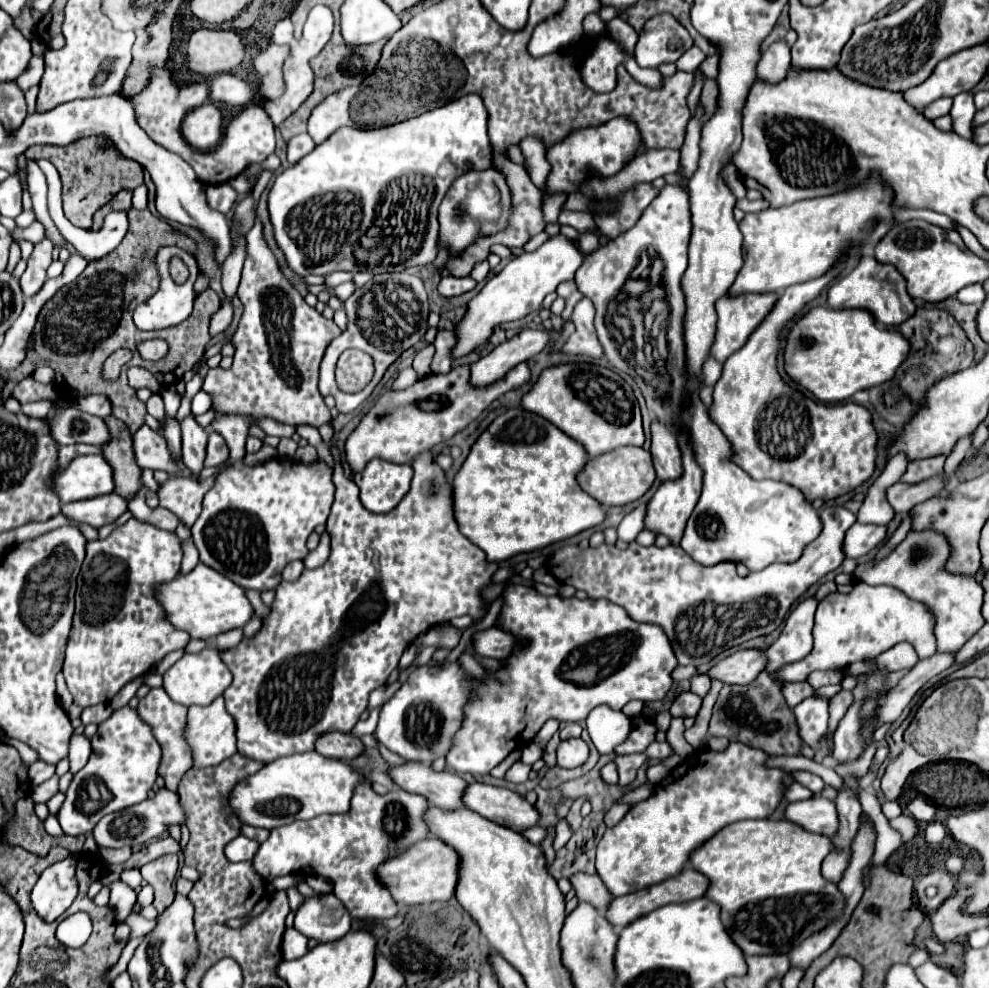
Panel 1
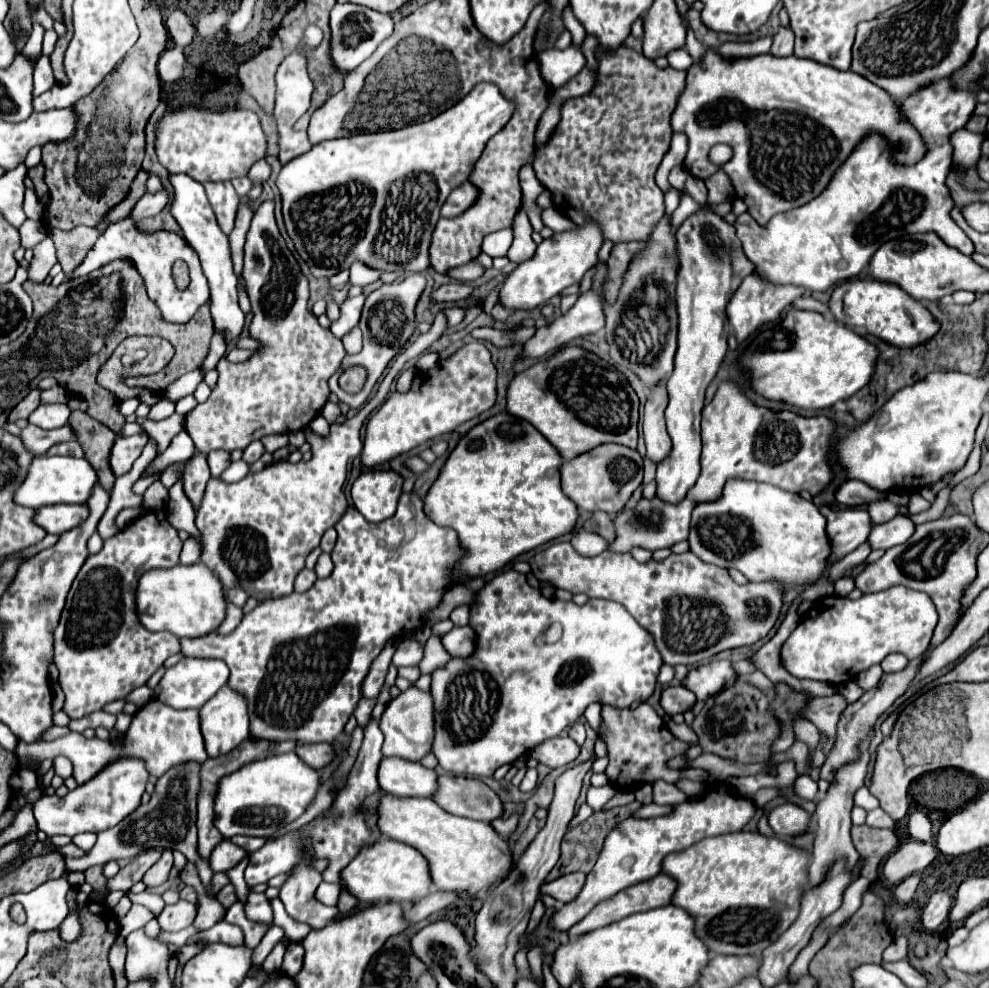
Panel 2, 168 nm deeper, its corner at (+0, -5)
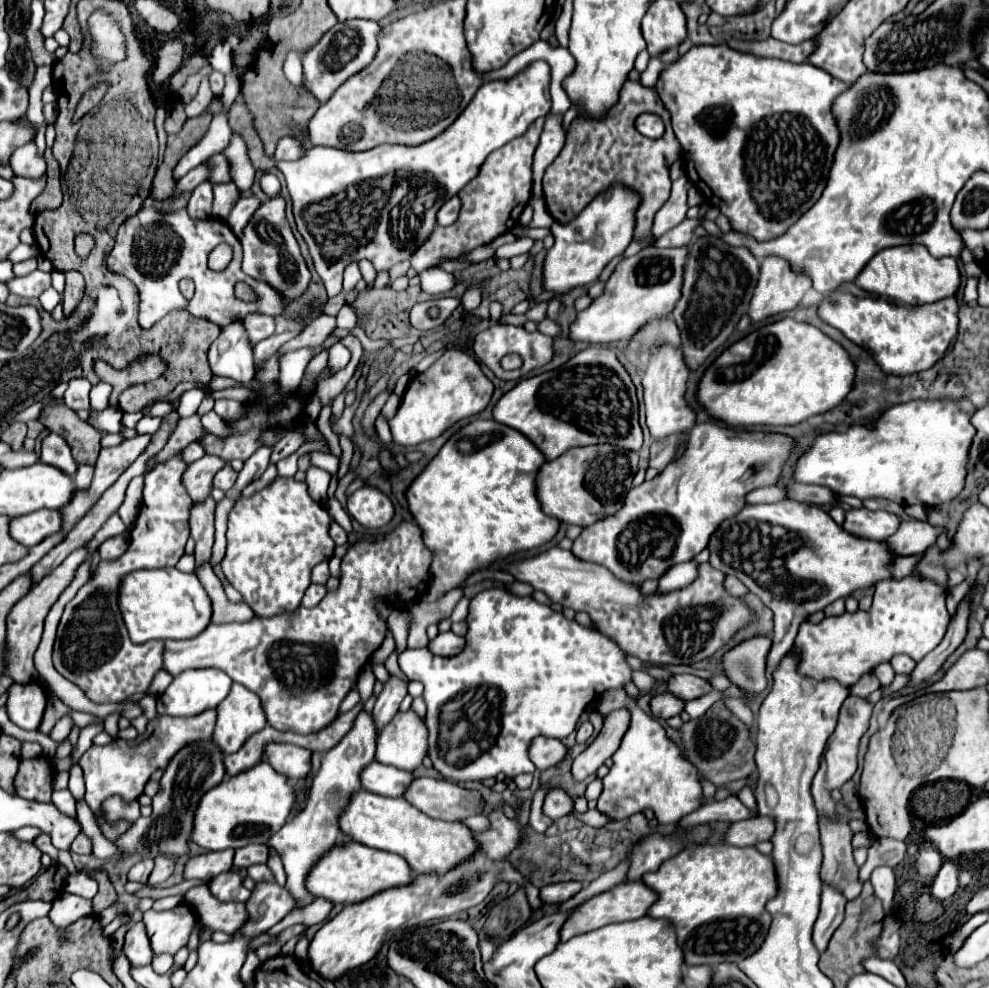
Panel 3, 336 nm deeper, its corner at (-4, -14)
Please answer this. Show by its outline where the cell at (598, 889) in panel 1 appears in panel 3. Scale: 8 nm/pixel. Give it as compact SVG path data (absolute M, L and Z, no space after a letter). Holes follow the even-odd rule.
M569 881L569 883L553 883L545 885L539 889L539 897L543 903L563 903L569 897L573 897L581 889L579 881Z

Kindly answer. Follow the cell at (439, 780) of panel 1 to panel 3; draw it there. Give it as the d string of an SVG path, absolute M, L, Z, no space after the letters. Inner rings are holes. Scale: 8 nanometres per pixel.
M371 761L359 775L361 787L365 791L387 797L401 797L403 791L411 785L411 779L415 779L413 773L397 767L387 767L377 761Z

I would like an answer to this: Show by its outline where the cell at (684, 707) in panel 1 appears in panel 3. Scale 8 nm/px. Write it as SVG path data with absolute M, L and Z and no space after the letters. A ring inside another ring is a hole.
M663 691L663 693L655 693L649 701L649 707L651 707L651 713L655 717L661 717L661 719L669 719L669 717L675 717L683 711L683 701L679 701L675 695Z

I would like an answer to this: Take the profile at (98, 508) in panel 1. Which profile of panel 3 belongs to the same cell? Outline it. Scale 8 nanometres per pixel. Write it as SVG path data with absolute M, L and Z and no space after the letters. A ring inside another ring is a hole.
M43 509L43 511L33 511L31 515L21 515L9 521L9 535L17 543L25 547L33 547L35 543L41 543L47 535L59 531L61 519L59 511Z

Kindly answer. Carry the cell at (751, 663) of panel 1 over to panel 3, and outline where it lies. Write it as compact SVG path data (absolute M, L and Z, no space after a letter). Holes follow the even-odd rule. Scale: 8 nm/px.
M673 675L667 681L667 691L673 693L675 697L687 701L687 699L697 699L705 693L709 693L713 687L709 685L709 681L695 677L695 675Z

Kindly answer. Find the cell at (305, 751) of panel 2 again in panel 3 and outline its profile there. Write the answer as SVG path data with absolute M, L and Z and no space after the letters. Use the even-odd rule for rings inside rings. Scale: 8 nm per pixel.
M267 743L261 761L265 759L271 767L275 767L275 771L288 778L291 786L305 780L307 771L311 769L311 753L291 743Z

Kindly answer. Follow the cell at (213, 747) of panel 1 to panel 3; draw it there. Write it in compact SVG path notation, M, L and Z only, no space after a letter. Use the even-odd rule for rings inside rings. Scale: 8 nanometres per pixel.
M233 683L229 695L217 707L217 725L213 731L221 751L235 753L239 747L267 723L261 699L247 687Z

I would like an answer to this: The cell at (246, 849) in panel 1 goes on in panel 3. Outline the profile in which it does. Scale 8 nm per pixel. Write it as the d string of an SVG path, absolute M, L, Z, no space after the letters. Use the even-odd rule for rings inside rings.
M223 849L223 851L209 851L203 855L195 855L185 863L183 879L213 879L215 875L229 871L233 867L233 851Z

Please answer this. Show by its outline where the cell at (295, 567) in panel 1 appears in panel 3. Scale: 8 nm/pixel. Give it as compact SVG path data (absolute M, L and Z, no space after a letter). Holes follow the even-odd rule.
M311 583L309 589L305 591L305 597L303 597L303 607L315 607L323 597L325 597L327 589L325 585L317 585L317 583Z

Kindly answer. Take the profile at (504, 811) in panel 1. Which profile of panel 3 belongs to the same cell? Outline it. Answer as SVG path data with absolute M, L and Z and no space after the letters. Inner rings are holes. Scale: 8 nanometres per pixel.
M431 777L415 779L409 785L409 789L403 793L403 799L407 803L411 803L413 807L417 807L419 811L423 811L425 815L429 815L433 819L443 819L443 821L463 821L465 817L481 813L481 809L483 809L483 801L477 791L469 791L469 789L463 789L451 781L431 779Z

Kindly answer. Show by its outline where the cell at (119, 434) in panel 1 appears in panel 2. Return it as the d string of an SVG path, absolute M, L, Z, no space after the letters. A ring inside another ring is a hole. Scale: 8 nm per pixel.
M79 410L71 412L69 424L75 424L79 434L79 444L85 450L85 458L91 462L91 466L95 466L95 472L99 474L99 484L111 494L115 474L111 470L109 456L117 434L109 430L105 424L93 420L89 414Z

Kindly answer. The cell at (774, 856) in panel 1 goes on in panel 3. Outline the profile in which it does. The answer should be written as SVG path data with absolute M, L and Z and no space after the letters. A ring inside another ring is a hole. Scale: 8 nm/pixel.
M695 845L679 851L673 859L667 859L659 865L657 871L645 873L641 877L649 889L657 893L657 901L647 911L653 919L667 919L673 923L677 933L677 943L683 951L687 965L707 965L715 967L717 963L739 963L747 955L755 953L767 929L771 925L771 915L765 909L765 903L777 893L777 877L773 861L767 855L761 855L755 847L733 847L733 845Z

